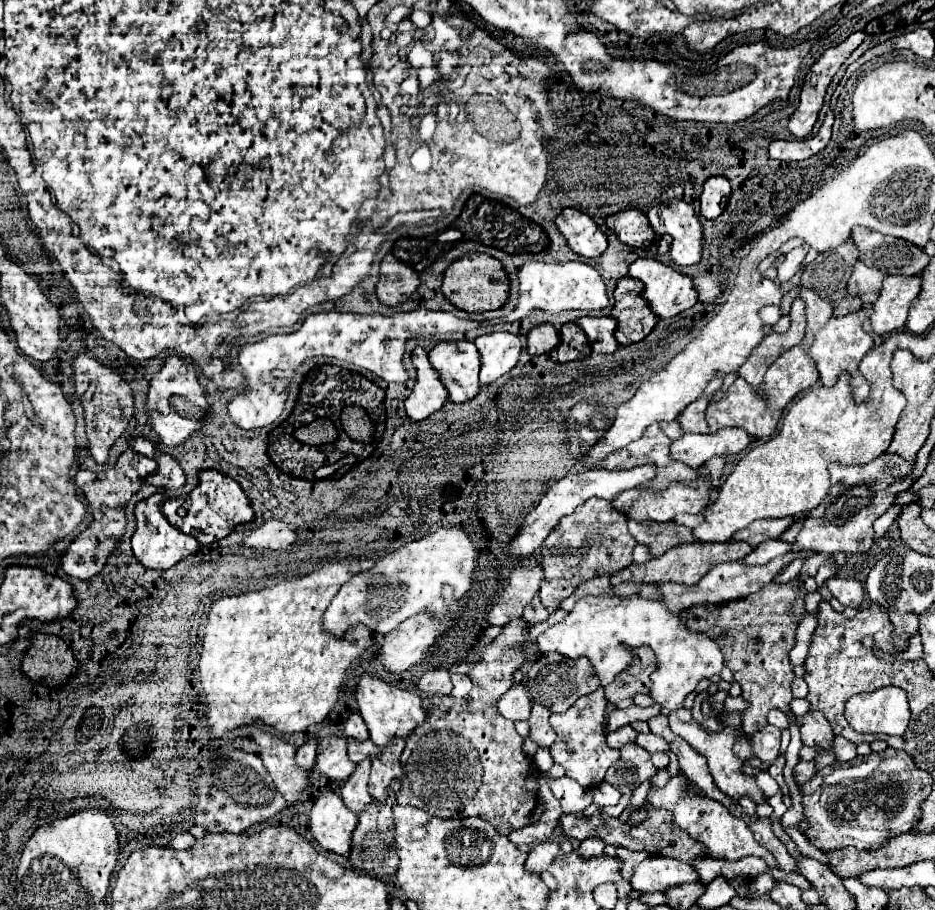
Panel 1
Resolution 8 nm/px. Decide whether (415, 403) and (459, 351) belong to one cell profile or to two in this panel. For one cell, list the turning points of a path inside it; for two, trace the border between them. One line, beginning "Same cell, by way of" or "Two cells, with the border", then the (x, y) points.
Two cells, with the border (427, 353), (429, 361), (431, 362), (433, 369), (435, 370), (435, 373), (437, 373), (439, 379), (443, 382), (443, 385), (447, 388), (448, 400)

